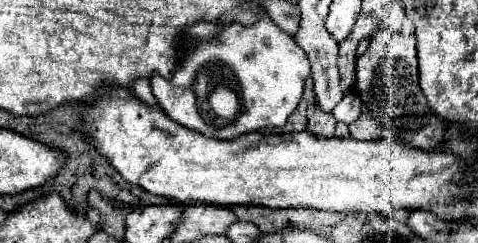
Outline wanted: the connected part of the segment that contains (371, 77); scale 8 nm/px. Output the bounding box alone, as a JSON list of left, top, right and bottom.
[349,30,445,150]

